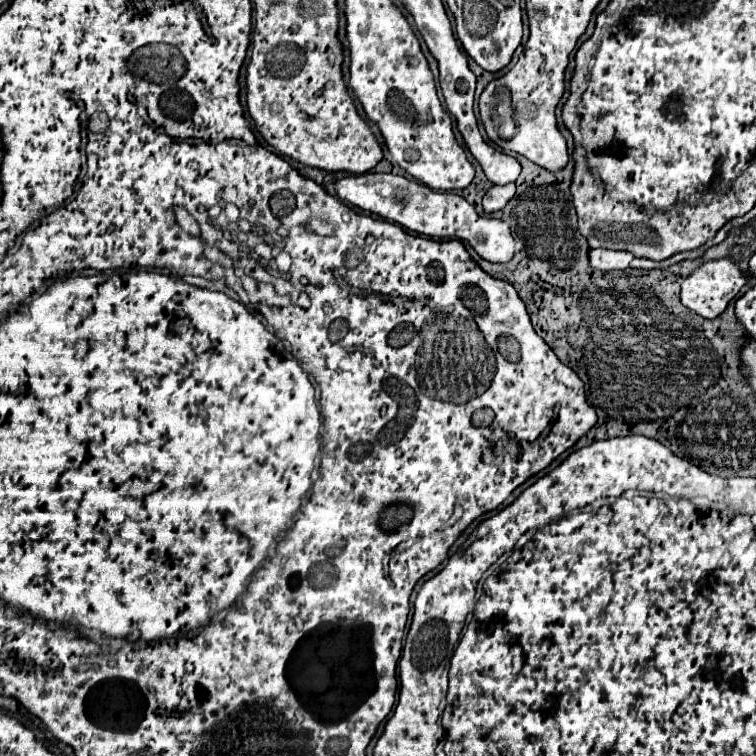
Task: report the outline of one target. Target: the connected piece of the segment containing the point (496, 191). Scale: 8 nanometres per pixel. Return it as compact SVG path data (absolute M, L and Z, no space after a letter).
M514 184L492 186L492 188L484 194L484 198L482 198L482 208L484 208L484 212L492 214L492 212L502 210L502 208L508 204L508 200L514 196L514 192L516 192L516 186L514 186Z

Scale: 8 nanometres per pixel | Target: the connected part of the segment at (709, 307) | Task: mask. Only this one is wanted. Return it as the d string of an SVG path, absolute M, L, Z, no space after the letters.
M732 258L706 260L696 270L692 270L692 274L688 278L682 280L680 300L686 308L690 308L692 312L698 312L702 318L714 320L726 310L730 300L740 294L740 290L746 282L748 282L748 276L738 268L738 264Z

